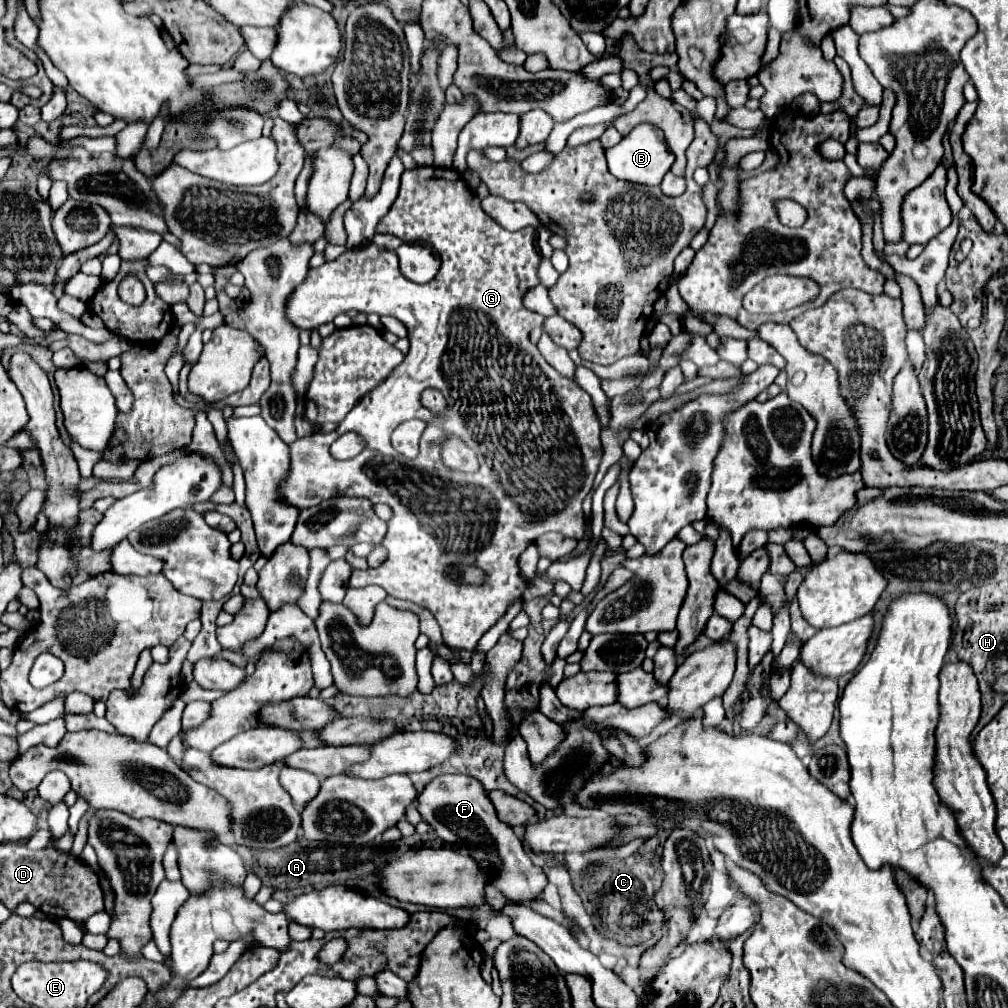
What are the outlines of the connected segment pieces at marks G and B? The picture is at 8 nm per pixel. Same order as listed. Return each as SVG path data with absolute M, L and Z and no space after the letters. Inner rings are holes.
M418 166L414 170L406 170L402 174L402 184L400 184L400 194L394 202L394 206L388 210L388 214L378 222L376 226L376 233L394 234L398 238L402 238L404 243L419 243L428 242L440 256L442 260L442 266L436 274L434 280L430 280L428 284L414 284L410 280L406 280L402 276L399 268L399 260L395 251L390 250L378 250L374 243L370 242L370 246L366 248L358 248L358 250L346 250L344 254L340 254L336 260L332 262L326 262L322 264L320 268L312 268L308 272L308 278L296 288L296 292L290 296L290 302L288 302L288 318L292 320L292 324L300 326L300 328L318 328L320 324L324 322L332 322L338 314L344 314L348 310L358 310L358 312L382 312L386 316L394 316L398 318L406 330L408 330L408 338L410 338L410 352L406 354L404 362L394 370L394 374L384 380L380 386L376 386L368 396L364 396L350 412L348 416L338 424L338 428L330 434L310 434L306 438L298 438L294 444L290 444L290 450L292 450L292 468L290 468L290 476L288 480L282 484L282 494L288 498L288 502L292 502L294 506L298 508L308 508L308 506L316 506L320 504L322 500L328 500L332 496L362 496L362 498L370 498L372 502L386 502L392 510L394 510L394 518L388 522L388 534L384 538L384 546L388 550L388 560L384 564L380 564L378 568L368 568L368 570L352 570L352 576L350 576L350 586L352 588L360 588L360 586L368 586L368 584L376 584L376 586L382 586L390 596L394 598L402 598L402 600L410 600L410 602L416 602L424 608L428 608L436 622L440 624L442 628L442 636L444 636L444 644L450 646L450 648L462 648L462 650L468 650L468 652L474 652L478 640L482 638L482 634L486 630L490 630L508 610L508 606L516 600L516 598L522 598L522 592L526 588L526 580L520 576L520 570L518 570L518 556L526 550L526 546L536 540L538 536L546 534L546 532L562 532L564 536L570 536L570 538L576 538L580 540L582 538L582 522L584 522L584 512L582 512L582 500L586 498L586 494L590 492L592 488L592 482L594 482L594 476L598 472L598 464L600 464L600 458L602 458L602 444L600 444L600 420L598 420L598 414L594 410L594 404L592 404L592 398L574 384L574 380L562 376L560 372L556 372L538 352L536 344L530 342L530 332L540 326L544 322L544 316L536 314L536 312L530 312L528 308L524 308L522 304L522 296L526 294L526 290L530 290L532 286L538 284L538 278L536 278L536 268L538 268L538 262L540 262L540 252L536 248L536 240L534 240L534 228L522 228L518 232L508 232L504 230L502 226L498 226L482 208L480 208L480 198L470 190L470 186L464 182L464 180L454 180L454 178L462 178L460 172L456 170L450 170L450 168L436 168L436 166ZM426 388L436 388L440 390L442 394L448 394L448 410L446 410L446 416L434 416L430 410L426 410L422 404L420 404L420 394L426 390ZM412 418L422 418L428 422L428 428L424 430L422 438L420 438L420 454L410 460L410 462L398 462L398 452L392 448L390 444L390 436L392 432L406 420L412 420ZM348 430L356 430L360 436L366 438L366 448L364 452L360 452L356 458L352 460L336 460L332 458L330 454L330 446L332 442L342 436L344 432ZM446 436L458 436L466 446L470 446L476 454L478 454L478 462L480 462L480 470L476 474L460 474L460 472L454 472L450 468L442 468L444 464L440 462L440 444L444 442ZM454 564L478 564L486 574L486 582L482 586L468 586L468 584L456 584L454 580L450 580L446 574L444 574L444 568L448 566L454 566Z
M640 124L636 126L628 136L622 138L620 144L606 150L606 160L610 172L620 180L630 180L636 184L648 184L658 186L664 178L664 174L670 170L674 162L674 154L668 150L664 134L652 126L652 124Z

